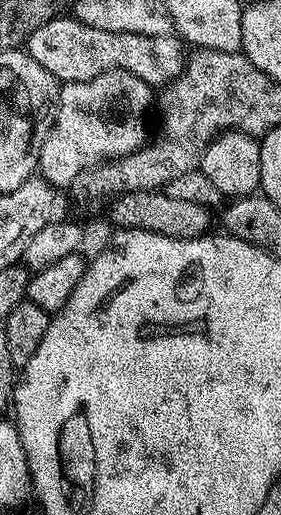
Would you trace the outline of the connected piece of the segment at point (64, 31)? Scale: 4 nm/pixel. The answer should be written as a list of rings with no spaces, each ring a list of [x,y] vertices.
[[[53,16],[48,22],[33,31],[26,41],[28,55],[46,72],[50,72],[56,78],[57,82],[89,82],[94,80],[104,70],[128,70],[138,80],[142,80],[147,86],[153,88],[163,88],[172,82],[184,71],[186,65],[185,43],[179,37],[172,34],[159,34],[158,36],[142,36],[141,34],[131,34],[130,32],[102,32],[102,28],[90,28],[90,24],[82,24],[74,16],[68,18],[59,18]]]

